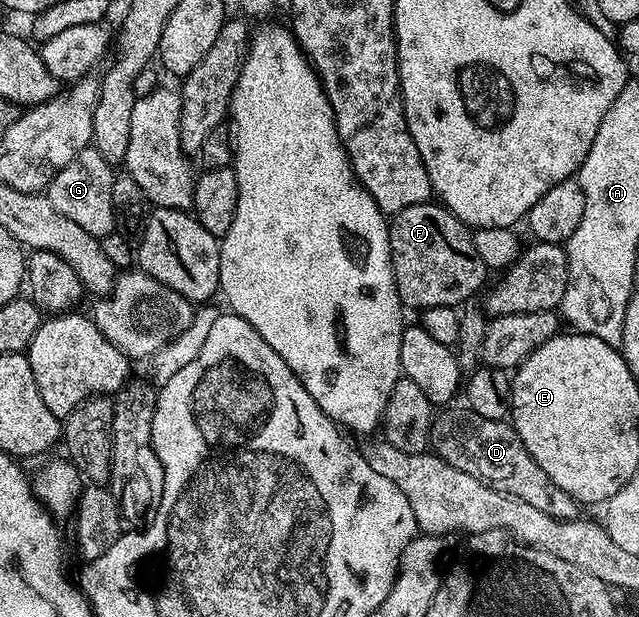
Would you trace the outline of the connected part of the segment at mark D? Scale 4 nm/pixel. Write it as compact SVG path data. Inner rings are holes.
M451 410L440 411L443 413L440 416L438 413L431 422L430 447L434 455L457 470L465 470L465 474L473 474L473 478L498 492L508 492L510 496L521 498L521 502L529 502L529 506L537 506L537 510L553 518L574 520L580 515L577 501L565 494L565 490L561 490L561 486L557 486L557 482L537 466L537 462L533 462L533 454L525 450L525 442L521 442L507 420L481 418L481 414L470 410L447 411Z

